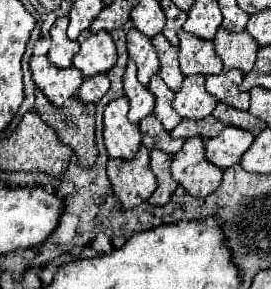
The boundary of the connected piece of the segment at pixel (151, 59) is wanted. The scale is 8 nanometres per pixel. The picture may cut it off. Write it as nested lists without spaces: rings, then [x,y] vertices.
[[[132,27],[126,35],[128,39],[128,53],[134,59],[136,67],[138,67],[138,81],[142,85],[148,85],[150,77],[158,73],[160,69],[160,61],[156,55],[154,45],[150,43],[150,39],[146,35],[142,35],[136,27]]]

